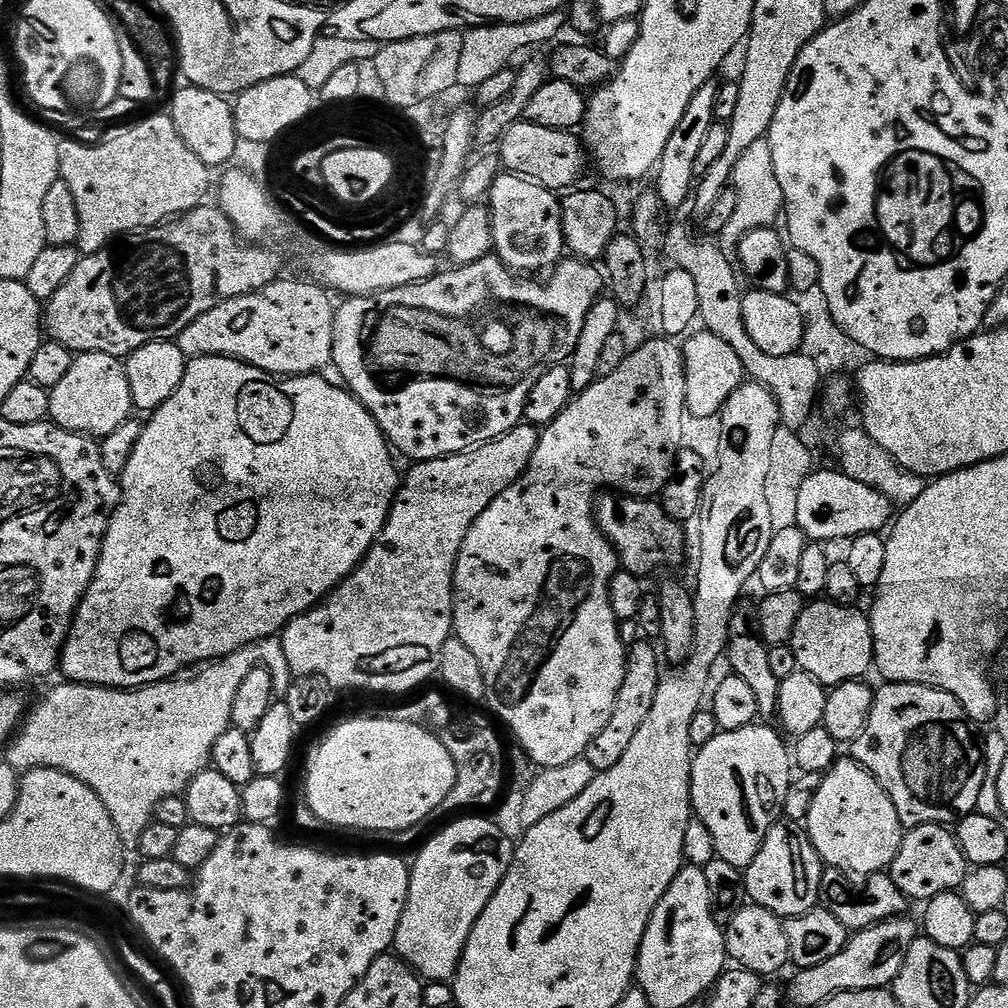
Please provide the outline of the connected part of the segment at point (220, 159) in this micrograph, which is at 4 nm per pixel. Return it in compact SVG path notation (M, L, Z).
M191 86L183 87L180 89L177 87L171 93L173 96L172 109L170 109L172 121L182 142L186 142L186 146L190 146L190 150L198 154L198 158L202 158L202 162L209 170L216 170L220 167L223 169L231 165L238 141L233 105L225 97L214 94L210 90Z

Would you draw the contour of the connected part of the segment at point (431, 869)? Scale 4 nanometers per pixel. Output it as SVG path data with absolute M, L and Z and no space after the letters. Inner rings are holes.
M468 814L465 820L456 820L453 824L448 824L433 840L428 840L424 844L424 849L416 856L416 861L411 861L410 871L408 874L408 897L406 898L406 910L402 914L402 918L398 922L398 930L396 931L396 942L394 952L399 959L403 960L417 976L428 982L448 982L456 975L456 968L460 964L460 956L464 953L466 942L470 938L470 934L474 930L474 926L478 922L478 918L482 914L482 910L486 910L486 906L490 902L490 898L494 898L494 894L498 890L498 886L502 882L502 878L506 878L506 874L512 865L512 854L514 851L514 840L511 840L502 829L496 824L491 824L488 820L483 820L483 815Z

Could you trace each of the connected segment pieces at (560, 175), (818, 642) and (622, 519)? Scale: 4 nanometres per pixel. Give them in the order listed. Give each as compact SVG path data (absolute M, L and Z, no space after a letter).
M527 122L514 123L504 131L498 145L498 155L501 165L509 173L526 176L529 180L541 184L543 188L553 190L568 190L579 185L576 183L584 172L584 160L586 164L586 152L579 135L550 130L546 126Z
M812 602L805 607L802 615L792 631L790 646L794 650L794 658L799 671L810 674L819 684L835 686L845 684L851 680L867 677L869 668L873 667L874 657L872 654L872 625L869 617L859 612L859 607L843 608L840 604L831 602Z
M600 494L594 501L594 515L601 534L615 548L619 567L623 571L647 578L655 574L656 568L660 572L668 572L683 562L685 529L671 520L655 499Z

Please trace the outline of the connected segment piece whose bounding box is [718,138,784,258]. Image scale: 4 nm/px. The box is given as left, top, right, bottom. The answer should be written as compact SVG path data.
M768 139L754 142L743 152L742 158L738 158L732 171L730 186L736 192L738 203L734 206L730 222L726 222L726 226L722 226L718 234L718 243L721 250L732 258L735 257L736 247L746 234L759 228L773 227L781 219L784 210L782 186L778 186L778 174L774 174L774 154L770 154Z

